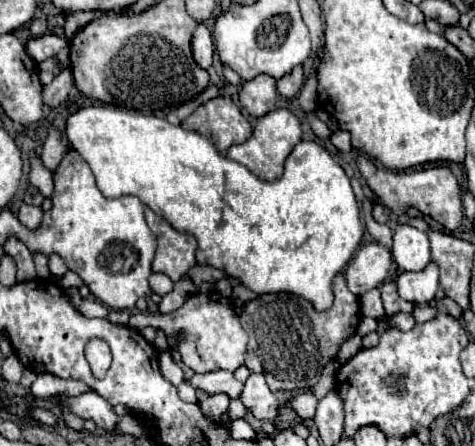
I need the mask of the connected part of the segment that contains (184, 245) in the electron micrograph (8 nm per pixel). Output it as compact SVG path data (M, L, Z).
M145 207L145 217L149 229L157 237L153 271L167 275L171 281L179 281L195 265L195 237L173 229L163 217L155 215L149 207Z

